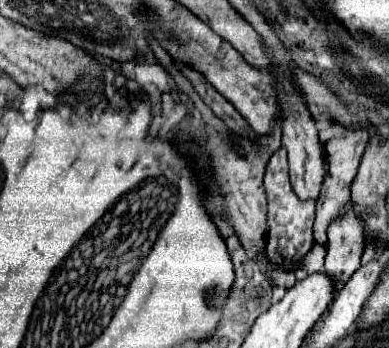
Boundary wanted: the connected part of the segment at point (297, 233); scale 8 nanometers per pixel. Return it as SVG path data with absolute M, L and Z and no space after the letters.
M283 147L275 151L267 163L265 193L267 193L267 237L265 237L267 257L277 267L291 267L293 259L303 259L303 255L311 249L311 243L305 245L305 241L313 241L315 201L301 201L297 193L293 193L287 171L287 151Z

